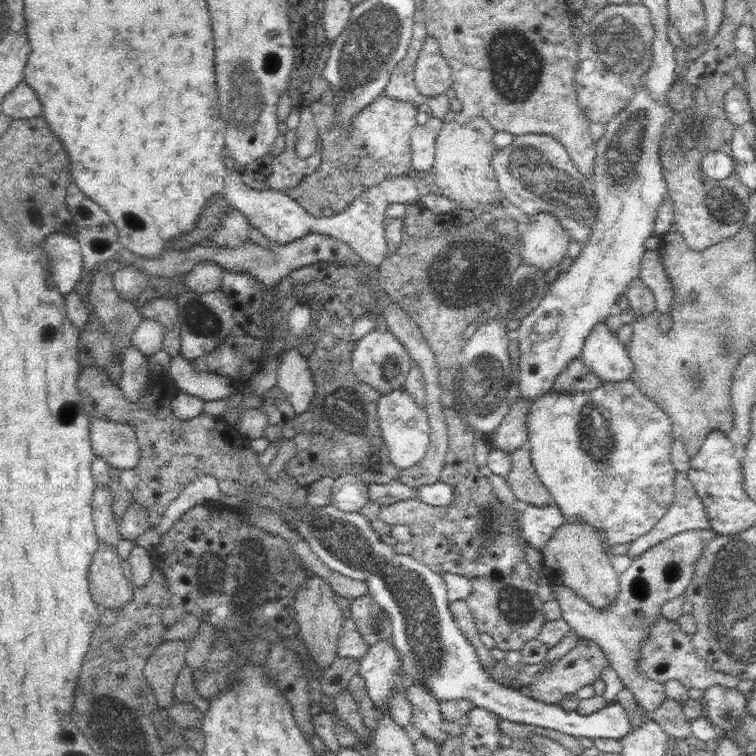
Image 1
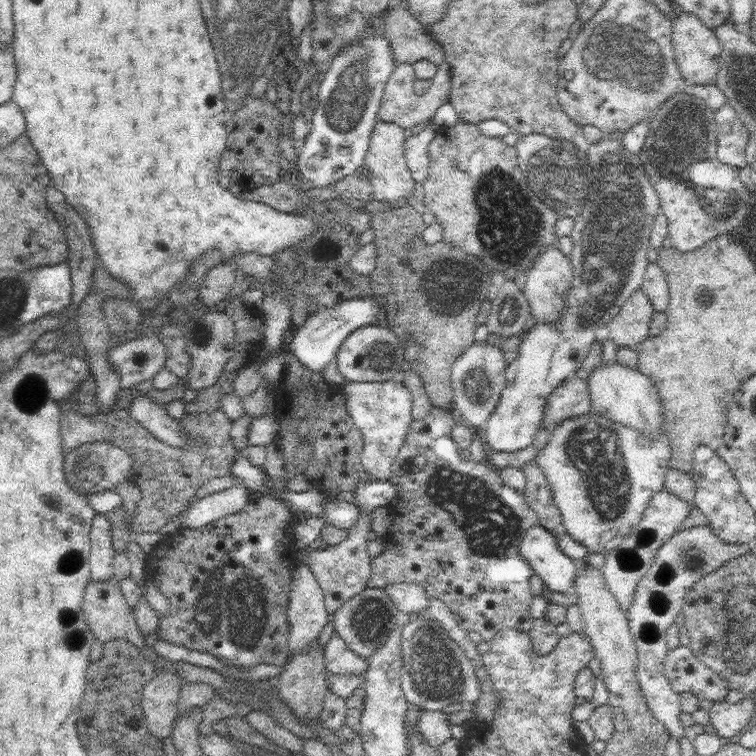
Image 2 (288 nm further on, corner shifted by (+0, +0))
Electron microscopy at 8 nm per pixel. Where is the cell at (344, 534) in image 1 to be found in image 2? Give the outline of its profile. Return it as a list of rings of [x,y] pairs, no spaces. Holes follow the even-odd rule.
[[[413,614],[409,624],[401,630],[401,654],[403,654],[403,670],[401,670],[401,690],[409,708],[417,708],[421,712],[441,710],[451,702],[473,704],[481,696],[481,684],[477,684],[473,676],[471,660],[463,654],[463,650],[449,638],[449,634],[441,628],[441,624],[425,614]]]

